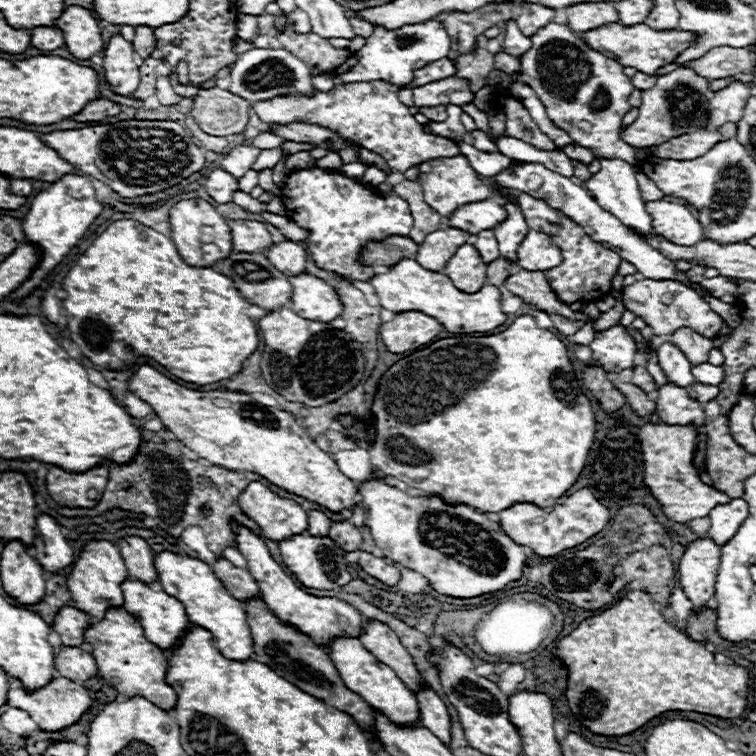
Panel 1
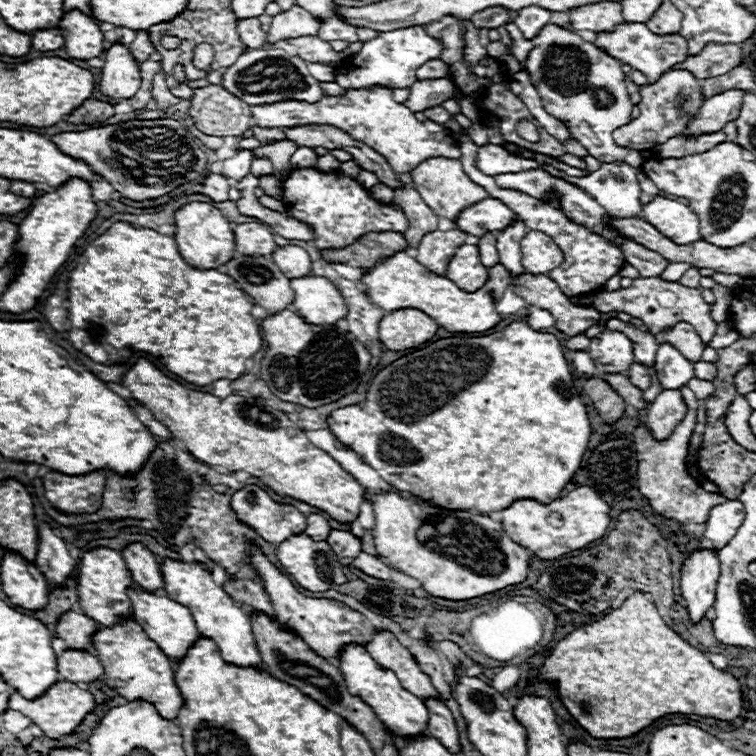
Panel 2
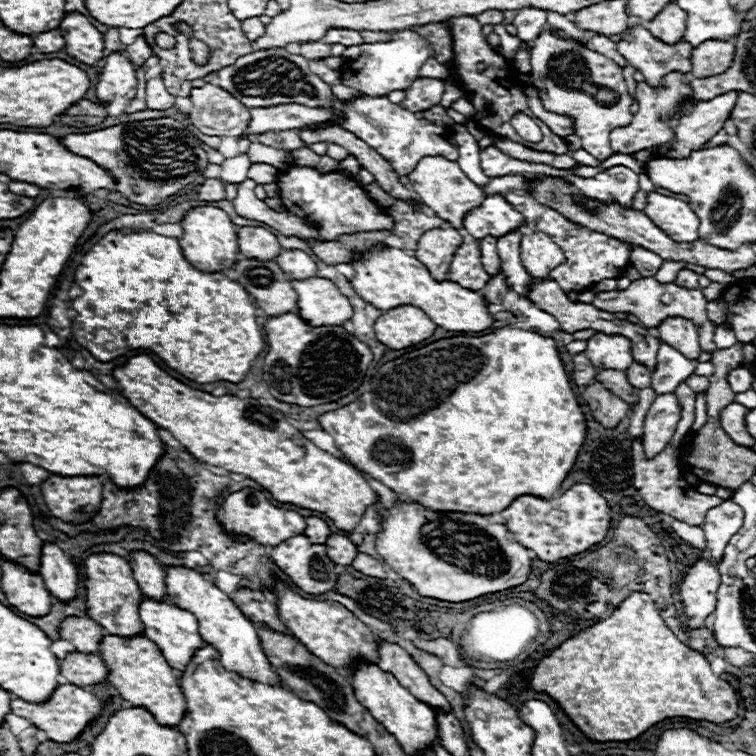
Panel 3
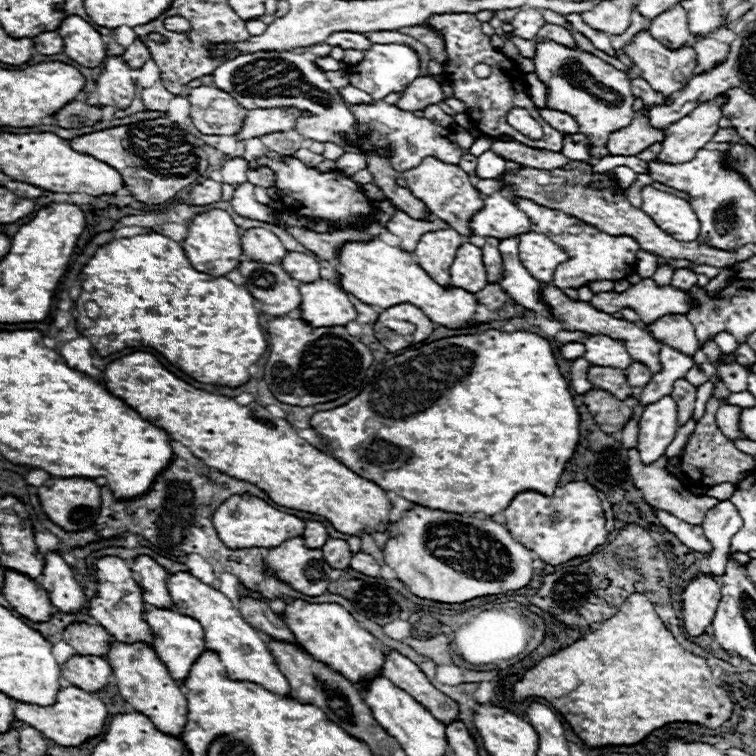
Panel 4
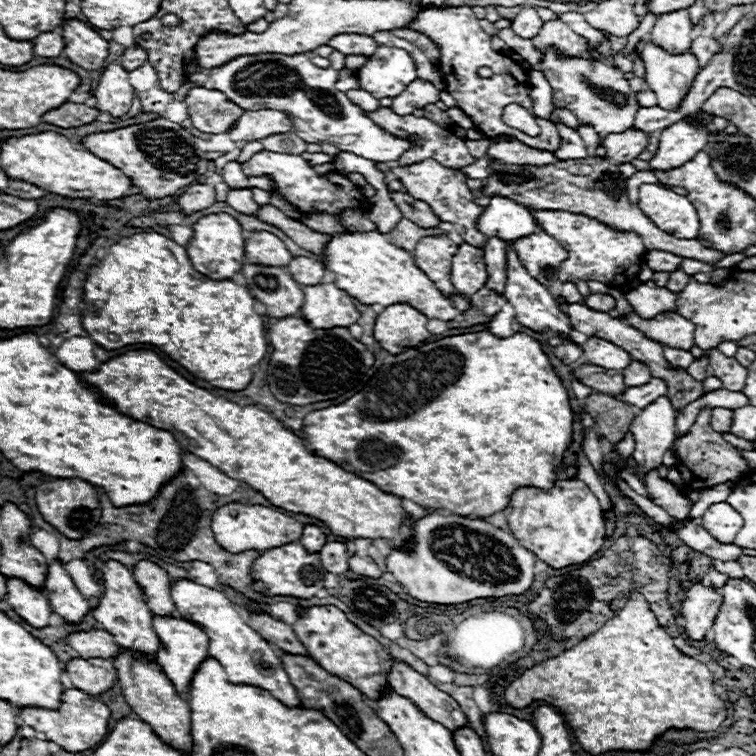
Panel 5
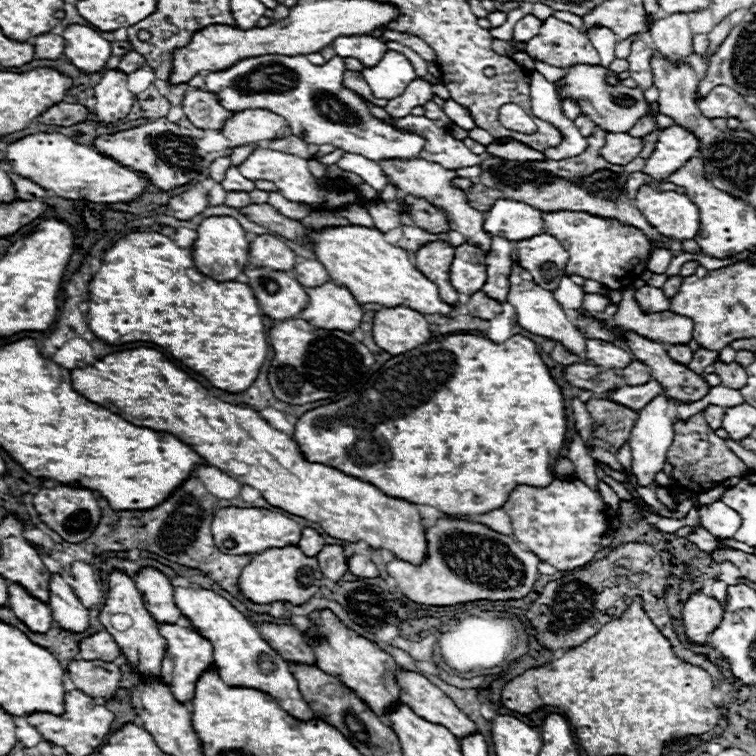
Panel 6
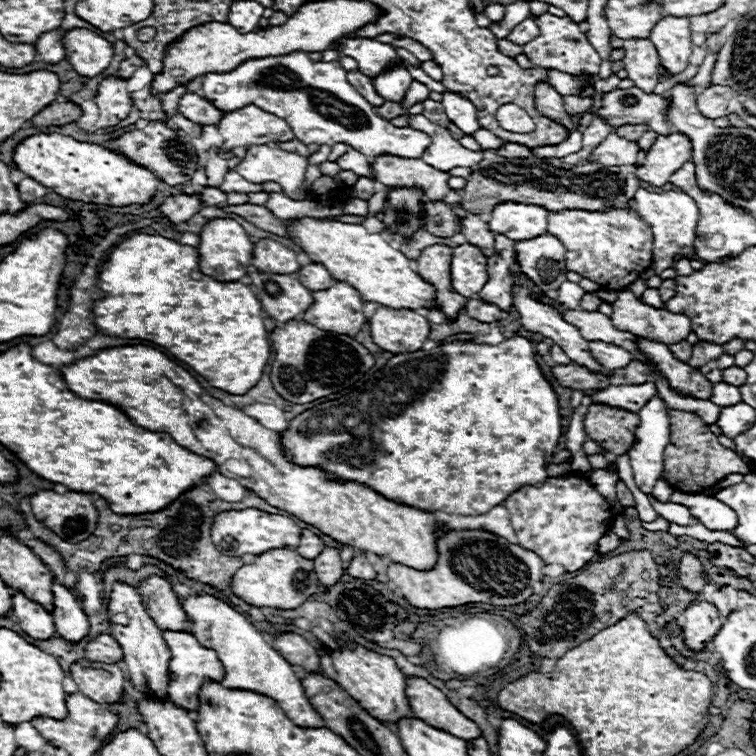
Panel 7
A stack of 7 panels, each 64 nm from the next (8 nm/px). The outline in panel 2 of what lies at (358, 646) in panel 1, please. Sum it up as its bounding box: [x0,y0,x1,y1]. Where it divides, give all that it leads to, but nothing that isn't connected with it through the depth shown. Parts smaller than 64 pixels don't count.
[338,644,428,736]

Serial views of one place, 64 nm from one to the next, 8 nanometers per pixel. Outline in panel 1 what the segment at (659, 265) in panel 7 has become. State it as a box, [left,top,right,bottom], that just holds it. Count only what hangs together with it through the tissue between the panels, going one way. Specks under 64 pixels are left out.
[646,200,702,246]

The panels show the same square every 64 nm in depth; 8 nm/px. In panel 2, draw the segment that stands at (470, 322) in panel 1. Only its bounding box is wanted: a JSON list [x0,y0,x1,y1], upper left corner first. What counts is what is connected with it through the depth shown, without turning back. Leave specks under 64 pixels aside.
[360,252,502,332]

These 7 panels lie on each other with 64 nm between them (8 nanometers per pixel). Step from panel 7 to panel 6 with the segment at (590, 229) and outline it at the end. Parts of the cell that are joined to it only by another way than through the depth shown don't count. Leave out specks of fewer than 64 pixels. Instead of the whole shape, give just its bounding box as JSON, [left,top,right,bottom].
[542,212,652,290]

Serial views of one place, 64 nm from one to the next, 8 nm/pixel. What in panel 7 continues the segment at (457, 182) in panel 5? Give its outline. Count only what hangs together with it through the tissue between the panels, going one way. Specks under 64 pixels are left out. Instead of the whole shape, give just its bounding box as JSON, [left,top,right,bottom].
[372,156,494,256]

